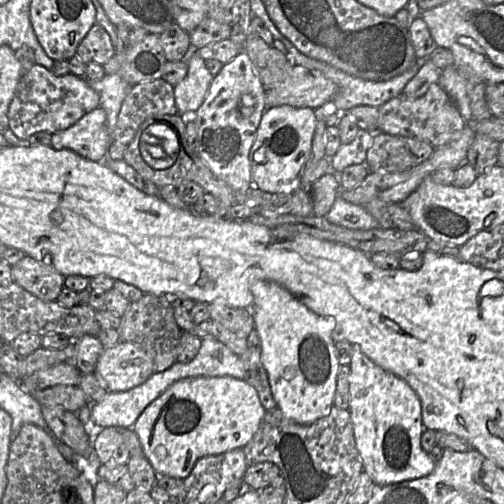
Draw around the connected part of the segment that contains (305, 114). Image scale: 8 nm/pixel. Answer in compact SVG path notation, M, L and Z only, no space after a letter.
M282 105L267 108L249 151L253 186L267 193L302 187L299 176L311 152L316 124L316 112L309 107Z

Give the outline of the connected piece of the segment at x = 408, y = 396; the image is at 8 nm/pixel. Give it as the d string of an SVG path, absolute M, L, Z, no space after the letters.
M359 345L352 347L349 412L363 471L381 486L431 474L436 464L421 446L424 425L418 395L402 378L374 363Z

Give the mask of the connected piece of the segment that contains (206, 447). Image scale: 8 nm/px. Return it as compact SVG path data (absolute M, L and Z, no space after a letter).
M193 377L173 383L143 410L132 429L156 474L183 480L198 459L243 449L259 429L265 413L256 389L245 380Z

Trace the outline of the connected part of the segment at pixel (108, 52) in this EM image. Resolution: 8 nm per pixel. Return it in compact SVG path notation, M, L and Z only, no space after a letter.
M95 23L77 47L76 55L85 64L104 65L115 55L108 32Z

